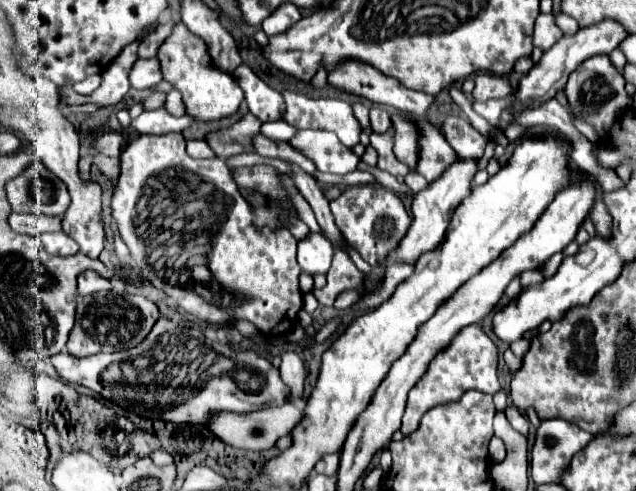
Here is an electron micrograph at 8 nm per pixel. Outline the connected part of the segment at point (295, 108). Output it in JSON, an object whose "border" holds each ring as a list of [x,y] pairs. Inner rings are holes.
{"border":[[[285,92],[285,122],[297,130],[313,128],[335,132],[347,148],[359,144],[359,134],[363,130],[347,102],[299,98],[289,92]]]}

